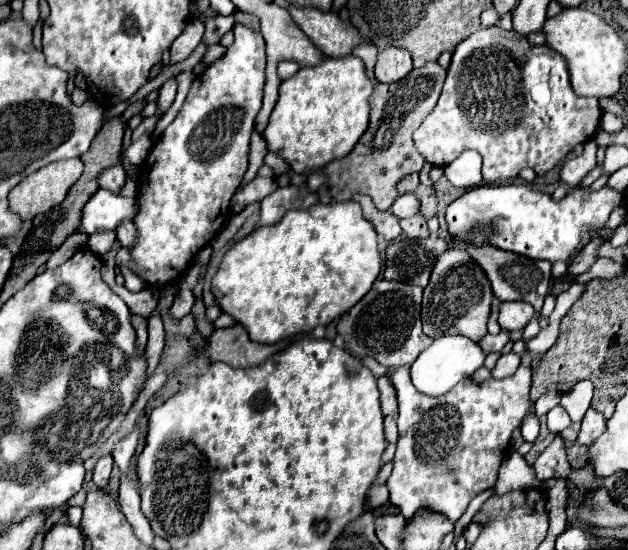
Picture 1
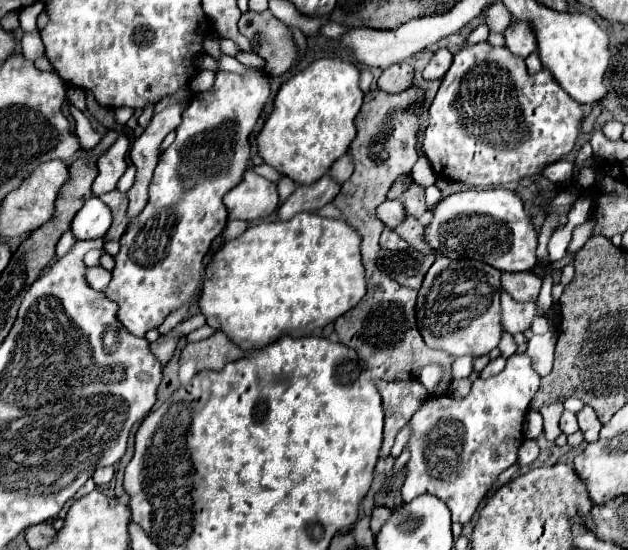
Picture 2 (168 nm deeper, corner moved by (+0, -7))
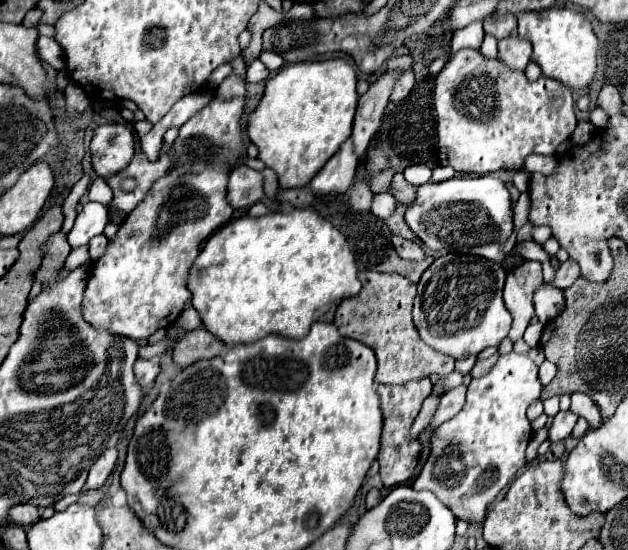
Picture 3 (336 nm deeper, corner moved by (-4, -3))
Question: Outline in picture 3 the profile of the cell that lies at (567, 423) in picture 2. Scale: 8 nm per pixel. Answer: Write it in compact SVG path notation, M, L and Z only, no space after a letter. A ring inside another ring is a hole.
M559 411L555 415L555 419L553 419L551 429L549 429L549 439L551 441L561 441L561 439L569 437L571 431L573 431L573 427L575 427L575 423L577 423L575 413L571 413L571 411Z

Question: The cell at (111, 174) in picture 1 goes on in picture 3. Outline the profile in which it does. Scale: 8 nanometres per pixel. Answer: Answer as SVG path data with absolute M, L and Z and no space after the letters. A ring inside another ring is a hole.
M109 123L95 129L91 141L93 169L107 179L123 171L135 154L135 137L127 124Z

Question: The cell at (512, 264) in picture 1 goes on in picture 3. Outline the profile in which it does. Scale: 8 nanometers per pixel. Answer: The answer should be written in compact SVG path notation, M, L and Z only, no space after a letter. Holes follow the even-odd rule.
M541 283L541 287L537 287L537 291L533 295L533 303L535 303L535 313L537 313L539 321L545 325L547 321L555 319L563 311L563 307L565 307L563 291L549 283Z

